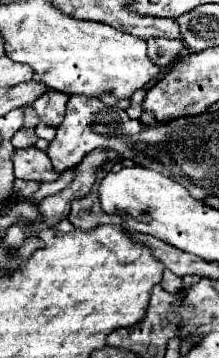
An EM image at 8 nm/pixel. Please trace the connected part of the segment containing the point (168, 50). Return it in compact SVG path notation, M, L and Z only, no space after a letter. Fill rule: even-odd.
M149 39L149 57L153 57L153 61L157 61L157 65L161 65L163 69L167 67L167 63L171 59L179 57L179 51L185 47L183 41L173 41L173 39Z

